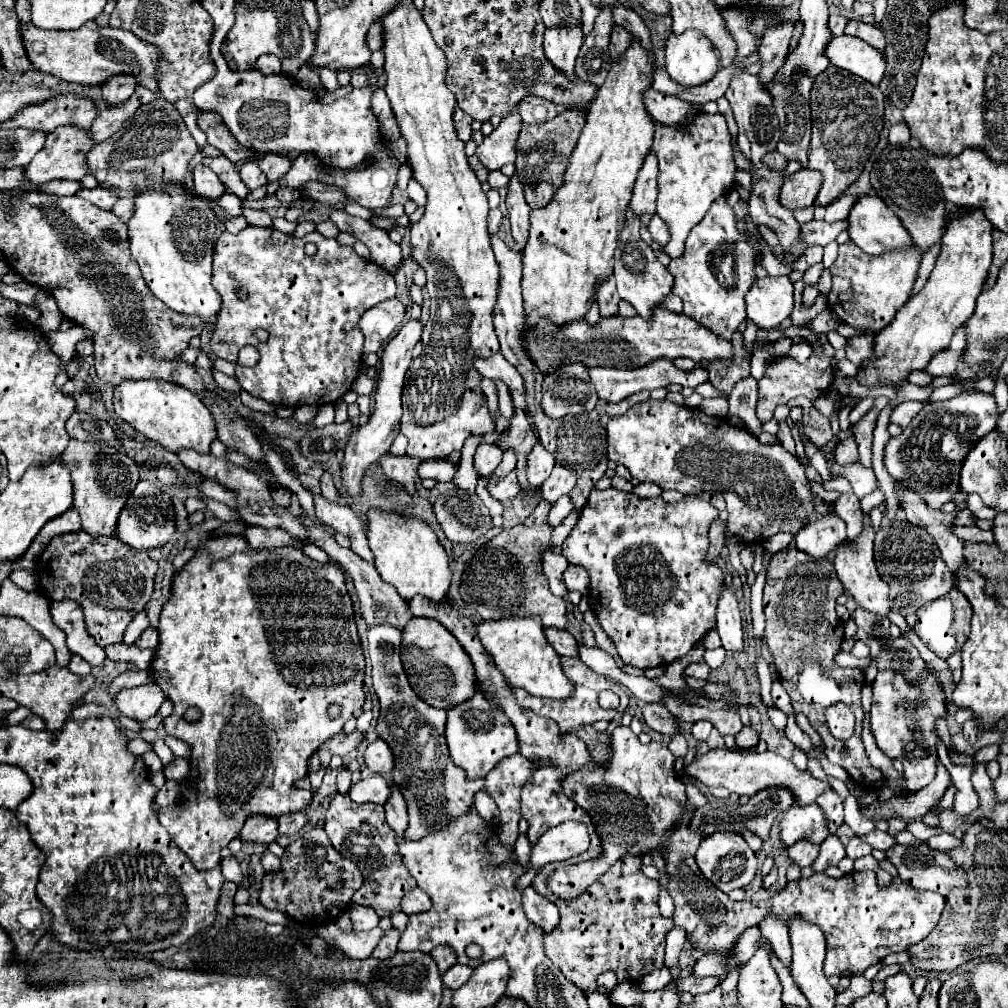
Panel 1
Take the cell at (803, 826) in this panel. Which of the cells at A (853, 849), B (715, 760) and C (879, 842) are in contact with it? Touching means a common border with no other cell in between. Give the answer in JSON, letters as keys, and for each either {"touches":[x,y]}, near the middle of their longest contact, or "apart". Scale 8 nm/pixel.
{"A":"apart","B":{"touches":[805,804]},"C":"apart"}

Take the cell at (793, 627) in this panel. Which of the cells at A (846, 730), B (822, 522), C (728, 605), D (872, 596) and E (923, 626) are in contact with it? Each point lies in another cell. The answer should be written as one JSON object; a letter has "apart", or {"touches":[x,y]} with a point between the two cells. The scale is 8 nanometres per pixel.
{"A":{"touches":[854,725]},"B":{"touches":[810,555]},"C":"apart","D":{"touches":[837,575]},"E":"apart"}

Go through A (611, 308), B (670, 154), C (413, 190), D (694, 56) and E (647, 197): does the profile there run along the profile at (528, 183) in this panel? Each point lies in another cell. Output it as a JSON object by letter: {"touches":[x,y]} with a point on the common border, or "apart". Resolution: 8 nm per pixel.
{"A":"apart","B":"apart","C":"apart","D":"apart","E":"apart"}

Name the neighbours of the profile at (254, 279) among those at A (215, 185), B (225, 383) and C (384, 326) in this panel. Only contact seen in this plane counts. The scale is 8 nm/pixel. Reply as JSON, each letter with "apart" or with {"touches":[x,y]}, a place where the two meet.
{"A":"apart","B":{"touches":[238,382]},"C":{"touches":[359,319]}}

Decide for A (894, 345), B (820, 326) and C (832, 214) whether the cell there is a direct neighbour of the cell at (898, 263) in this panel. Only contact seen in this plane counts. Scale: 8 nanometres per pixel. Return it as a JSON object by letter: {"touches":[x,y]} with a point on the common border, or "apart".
{"A":{"touches":[893,317]},"B":{"touches":[834,314]},"C":"apart"}

